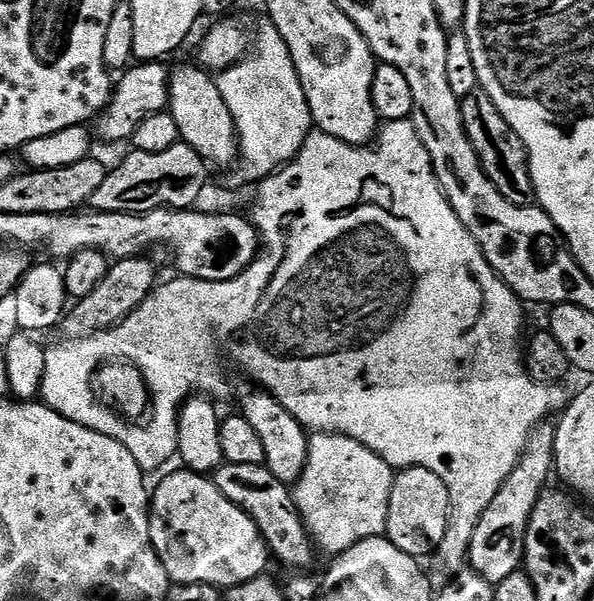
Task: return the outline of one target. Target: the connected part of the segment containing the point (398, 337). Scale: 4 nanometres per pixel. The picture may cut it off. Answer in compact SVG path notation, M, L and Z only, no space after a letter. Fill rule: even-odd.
M264 23L259 29L259 34L254 34L253 48L248 52L247 56L242 57L235 65L222 70L218 74L217 80L219 82L219 90L221 91L221 99L225 99L225 107L229 107L229 111L235 120L235 132L239 139L239 152L238 156L243 157L243 173L247 177L263 177L266 173L274 171L278 165L283 165L295 152L297 155L285 167L281 168L277 173L269 176L259 187L259 193L255 201L253 215L251 214L252 222L259 230L262 245L260 246L260 253L255 261L249 266L247 270L241 275L237 275L228 281L202 281L201 279L193 279L192 277L184 277L182 275L176 276L176 281L167 281L164 283L156 284L155 288L151 290L151 294L141 303L141 307L137 307L124 319L120 324L112 326L111 329L103 329L99 333L89 333L80 335L70 339L60 340L60 345L50 346L45 355L45 375L43 376L43 386L39 388L39 397L42 404L48 405L53 411L57 411L61 415L65 415L65 419L69 419L73 423L81 423L81 427L89 427L93 431L97 431L101 435L109 435L109 439L117 439L117 443L121 443L129 451L129 455L133 455L133 459L137 459L137 463L143 468L144 474L151 475L155 473L163 464L166 463L170 457L174 458L179 452L177 447L177 427L179 426L179 410L183 407L183 402L188 397L199 395L210 395L212 398L219 399L219 396L227 389L227 377L223 374L223 361L219 358L219 345L223 345L227 340L235 341L231 345L231 353L237 360L243 364L243 369L256 381L256 386L262 387L266 392L271 393L276 399L277 403L281 403L281 407L285 407L285 411L289 411L289 415L293 415L299 422L302 423L304 429L314 431L317 433L336 433L337 435L345 435L357 439L357 443L361 443L365 447L369 447L369 451L373 451L377 455L381 455L381 459L385 459L385 463L389 463L392 469L398 471L401 469L411 469L416 465L417 467L425 467L429 471L433 471L433 475L437 475L441 479L441 483L445 483L445 487L449 491L449 499L451 500L451 525L447 528L445 539L441 539L437 550L437 558L439 557L439 573L443 579L450 579L455 574L462 571L469 561L469 547L473 543L473 531L477 531L477 523L481 519L481 515L485 515L485 511L489 507L489 503L493 503L493 499L497 496L497 491L501 491L501 483L505 483L505 479L509 479L509 475L513 471L513 467L517 467L517 463L523 457L523 452L527 449L527 440L531 432L538 427L541 422L548 420L554 413L559 415L568 406L569 393L563 390L562 384L558 385L542 385L537 383L530 375L527 374L524 362L521 360L521 341L519 345L519 328L523 325L523 309L518 297L512 289L508 289L507 284L495 274L493 267L485 259L485 255L481 251L481 247L477 243L477 239L473 239L473 235L469 235L469 231L465 227L465 223L459 222L457 219L457 211L453 211L453 207L449 203L449 199L443 194L443 189L439 186L438 179L435 178L435 169L431 165L431 156L429 151L425 151L425 147L421 143L421 135L415 133L414 120L408 119L403 121L389 121L382 126L381 132L378 134L377 143L371 143L367 146L359 146L347 144L343 140L337 139L328 133L319 130L313 130L313 122L311 120L311 112L309 111L309 103L305 99L305 91L301 87L301 79L297 75L297 67L293 63L293 59L289 55L289 47L285 43L285 39L281 39L281 35L277 31L277 27L270 23ZM116 359L126 359L135 365L136 368L143 373L144 379L147 381L147 387L150 390L150 400L153 404L149 409L149 418L151 422L148 425L141 425L143 423L136 423L134 420L128 420L126 417L116 412L111 405L104 403L97 396L96 390L93 388L93 382L96 380L97 374L101 366L106 362L112 362Z

